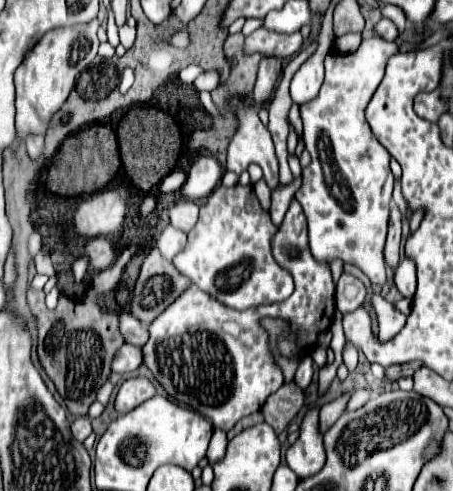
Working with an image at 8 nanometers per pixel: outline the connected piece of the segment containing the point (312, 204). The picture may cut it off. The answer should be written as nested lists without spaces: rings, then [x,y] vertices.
[[[377,34],[371,40],[361,42],[361,46],[353,54],[339,54],[335,50],[329,50],[325,58],[325,82],[319,96],[311,102],[301,104],[303,140],[305,148],[311,154],[311,164],[303,168],[303,182],[295,192],[295,198],[303,206],[307,218],[309,250],[315,260],[331,262],[335,258],[341,258],[343,262],[357,266],[373,284],[385,284],[387,266],[383,260],[383,246],[387,236],[393,187],[385,187],[387,177],[391,174],[389,152],[373,136],[365,120],[365,108],[383,78],[385,62],[391,54],[397,54],[397,44],[385,42]]]

